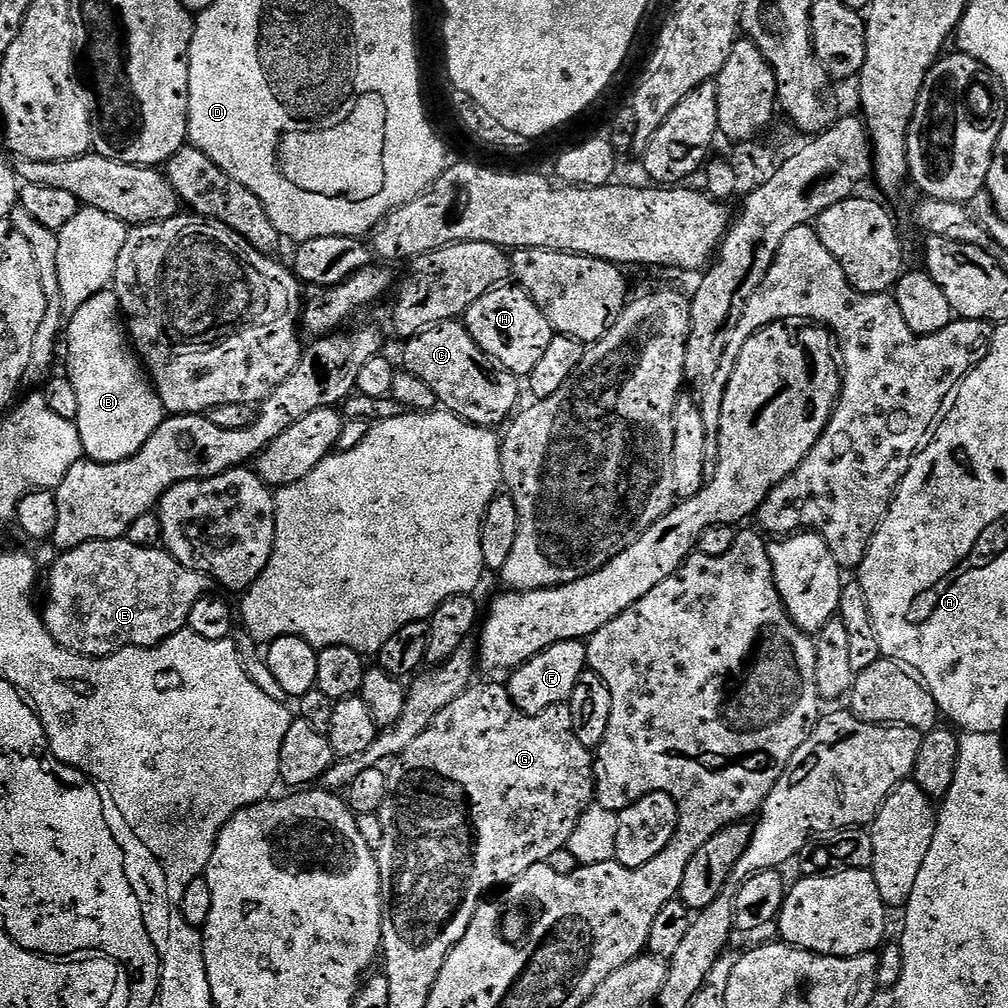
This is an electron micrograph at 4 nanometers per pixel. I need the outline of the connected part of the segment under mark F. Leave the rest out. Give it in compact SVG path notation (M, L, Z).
M583 640L558 642L530 658L522 666L512 669L506 687L514 706L531 716L550 710L550 706L567 704L574 694L574 686L583 678L588 668L588 646Z

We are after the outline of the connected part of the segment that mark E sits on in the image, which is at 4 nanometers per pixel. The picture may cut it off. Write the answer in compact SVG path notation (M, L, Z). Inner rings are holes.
M127 538L86 542L69 552L60 552L48 572L48 597L42 615L46 630L66 650L83 656L109 656L124 648L153 648L166 638L185 631L188 615L198 598L213 591L211 576L182 566L163 547L134 546Z

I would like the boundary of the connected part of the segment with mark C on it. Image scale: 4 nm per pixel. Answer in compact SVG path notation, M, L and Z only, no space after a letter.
M459 319L438 322L418 334L407 337L403 344L403 371L414 374L414 378L422 378L422 382L426 382L430 390L434 390L437 401L458 418L476 424L479 428L495 429L496 424L503 425L517 411L516 403L520 400L520 388L522 392L521 381L513 372L503 368L499 362L491 360L482 350L482 346L478 346L478 342L470 338L468 328Z

